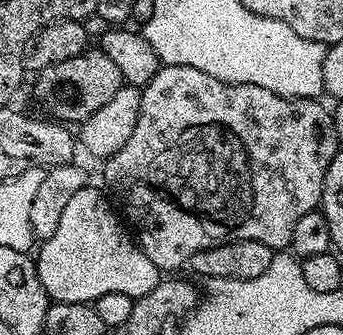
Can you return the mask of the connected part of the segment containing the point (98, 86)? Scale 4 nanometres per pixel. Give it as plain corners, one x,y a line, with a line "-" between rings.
88,47
80,55
72,59
64,59
64,63
50,65
47,69
37,70
34,81
34,97
47,109
49,116
59,123
81,123
88,120
116,91
123,85
120,70
116,63
104,55
100,47

